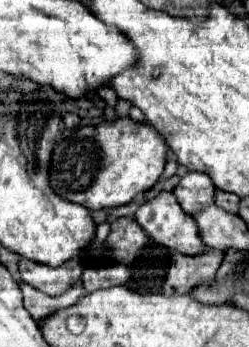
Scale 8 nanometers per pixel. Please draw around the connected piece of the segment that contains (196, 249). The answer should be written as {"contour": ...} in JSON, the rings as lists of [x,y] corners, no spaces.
{"contour":[[[161,193],[159,197],[151,199],[151,201],[145,201],[137,213],[135,213],[135,221],[145,229],[145,233],[155,239],[157,243],[165,245],[165,247],[171,247],[175,249],[177,253],[185,253],[185,255],[199,255],[205,251],[205,243],[201,239],[201,233],[199,233],[199,227],[195,223],[195,219],[191,215],[187,215],[173,193]]]}

